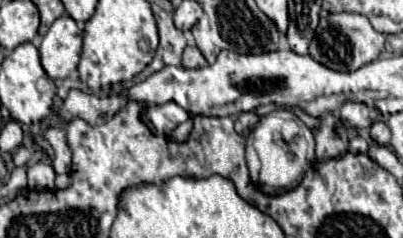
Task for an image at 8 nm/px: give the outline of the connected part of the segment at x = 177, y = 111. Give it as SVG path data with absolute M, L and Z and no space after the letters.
M174 101L166 105L148 105L146 107L146 117L150 119L156 135L170 135L180 123L184 123L190 113L186 113L180 105L174 105Z

